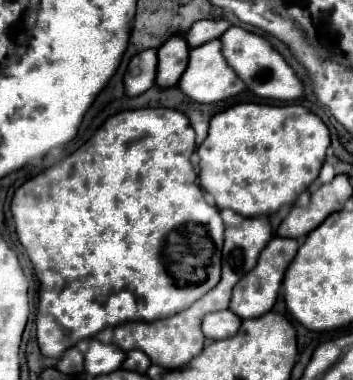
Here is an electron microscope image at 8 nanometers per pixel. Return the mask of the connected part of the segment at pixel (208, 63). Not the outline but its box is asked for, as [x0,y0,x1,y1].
[178,40,244,104]

